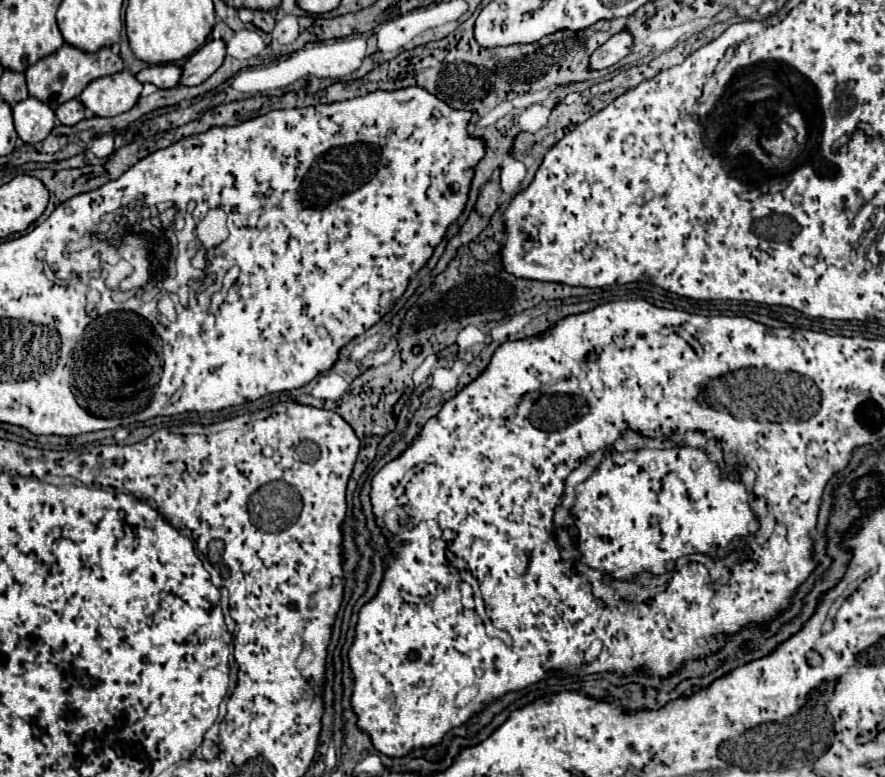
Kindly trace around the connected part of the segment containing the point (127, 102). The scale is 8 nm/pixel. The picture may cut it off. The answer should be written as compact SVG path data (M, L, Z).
M121 71L91 81L79 99L97 117L115 117L137 103L141 89L143 85L129 71Z

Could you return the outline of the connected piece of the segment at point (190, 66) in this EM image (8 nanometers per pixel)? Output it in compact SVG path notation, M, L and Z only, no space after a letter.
M221 39L205 43L205 47L195 51L185 61L179 85L183 85L183 87L201 85L203 81L207 81L221 67L223 59L225 59L225 43Z

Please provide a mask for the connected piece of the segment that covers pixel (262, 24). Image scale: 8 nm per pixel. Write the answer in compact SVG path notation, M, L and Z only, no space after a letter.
M255 11L255 19L253 19L253 25L265 33L271 33L273 27L275 27L275 19L271 13L265 13L265 11Z

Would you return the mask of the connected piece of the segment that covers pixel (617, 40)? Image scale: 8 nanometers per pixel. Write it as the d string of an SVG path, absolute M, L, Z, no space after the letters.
M629 31L613 35L591 55L591 69L605 69L619 63L631 51L631 47L633 47L633 35Z

